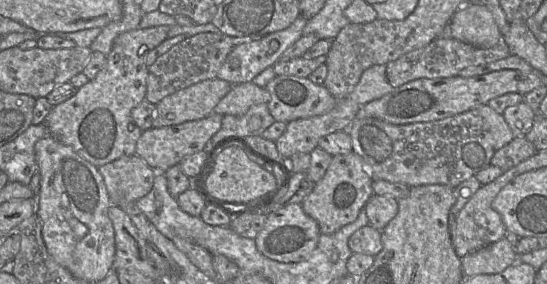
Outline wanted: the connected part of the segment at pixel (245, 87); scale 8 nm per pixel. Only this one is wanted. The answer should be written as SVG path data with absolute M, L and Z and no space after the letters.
M252 81L235 84L215 106L214 113L239 116L246 113L253 105L267 104L269 100L269 92Z

